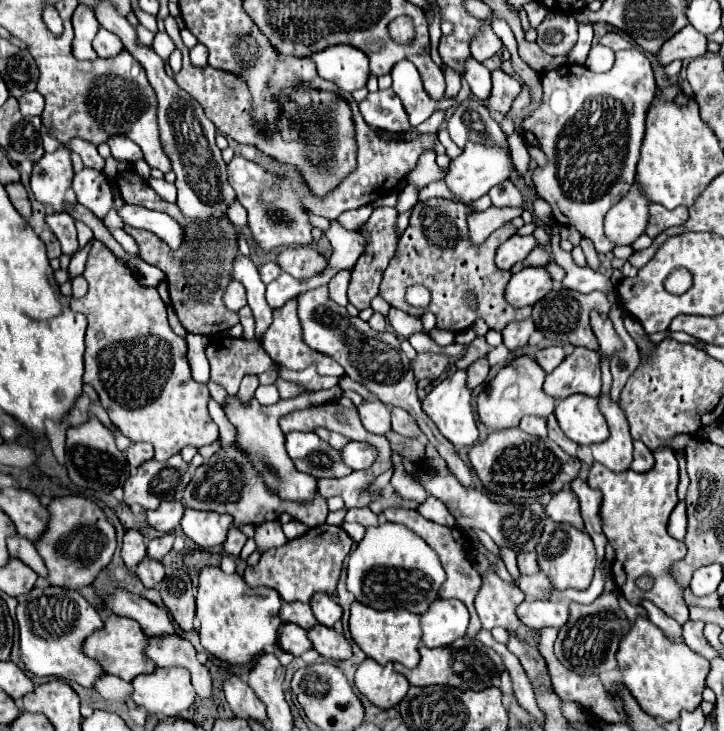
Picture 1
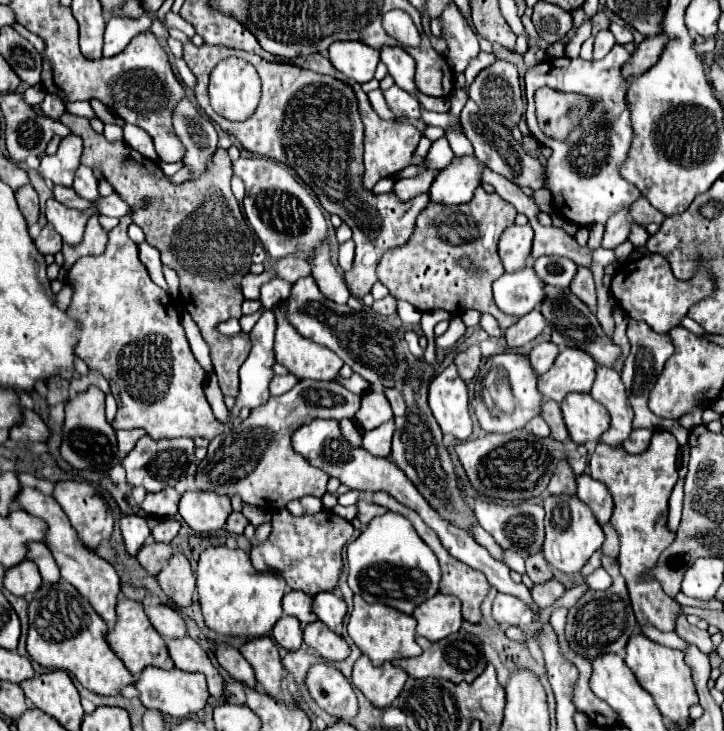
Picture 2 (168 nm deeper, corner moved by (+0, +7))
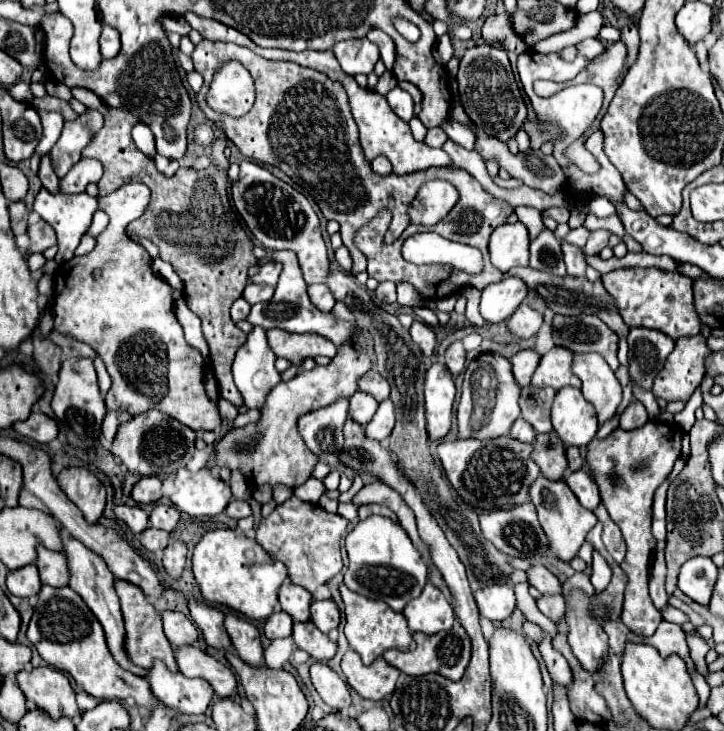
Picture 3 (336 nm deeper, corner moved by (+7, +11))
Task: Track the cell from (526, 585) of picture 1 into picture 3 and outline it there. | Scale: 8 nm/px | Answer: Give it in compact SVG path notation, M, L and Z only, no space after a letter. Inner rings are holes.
M543 595L537 601L537 607L545 617L549 617L555 623L561 621L561 617L565 615L565 601L561 595Z

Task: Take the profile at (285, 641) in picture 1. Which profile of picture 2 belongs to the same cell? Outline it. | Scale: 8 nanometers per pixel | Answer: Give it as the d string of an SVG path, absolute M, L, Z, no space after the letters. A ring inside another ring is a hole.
M282 615L276 621L276 625L272 629L272 637L286 651L296 651L304 643L302 625L300 625L300 621L296 617L290 617L290 615Z

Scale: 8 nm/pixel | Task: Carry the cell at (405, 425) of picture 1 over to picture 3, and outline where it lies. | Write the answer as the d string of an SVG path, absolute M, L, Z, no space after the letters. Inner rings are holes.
M375 369L365 373L365 377L361 377L361 381L357 385L363 393L373 395L377 401L383 401L385 397L389 397L389 383Z

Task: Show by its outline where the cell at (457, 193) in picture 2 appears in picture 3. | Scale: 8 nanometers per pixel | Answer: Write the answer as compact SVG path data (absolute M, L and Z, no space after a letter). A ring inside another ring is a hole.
M433 179L425 183L419 189L417 197L411 201L409 223L423 227L437 225L437 221L443 221L447 217L447 213L453 209L457 199L459 199L457 189L451 183Z

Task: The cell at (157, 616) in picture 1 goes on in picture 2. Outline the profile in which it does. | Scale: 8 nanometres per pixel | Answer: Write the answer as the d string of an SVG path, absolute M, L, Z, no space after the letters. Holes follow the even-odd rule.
M144 605L144 611L152 627L162 635L162 639L178 639L186 635L186 623L182 615L168 605Z

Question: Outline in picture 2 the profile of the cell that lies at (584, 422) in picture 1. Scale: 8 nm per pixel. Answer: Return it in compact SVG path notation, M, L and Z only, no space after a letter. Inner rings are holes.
M568 393L560 409L568 433L578 445L584 445L586 441L598 441L600 435L610 427L610 415L606 407L594 401L588 393Z

